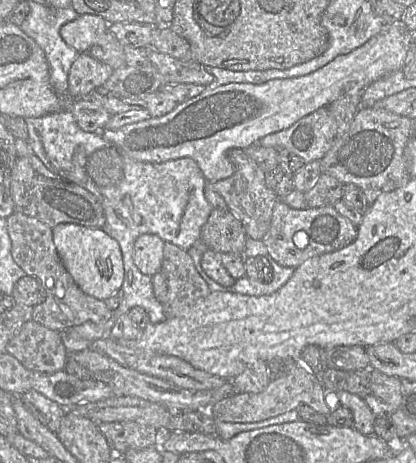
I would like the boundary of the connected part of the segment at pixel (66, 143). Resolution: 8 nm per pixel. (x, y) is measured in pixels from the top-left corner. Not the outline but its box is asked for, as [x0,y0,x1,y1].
[24,109,214,344]

